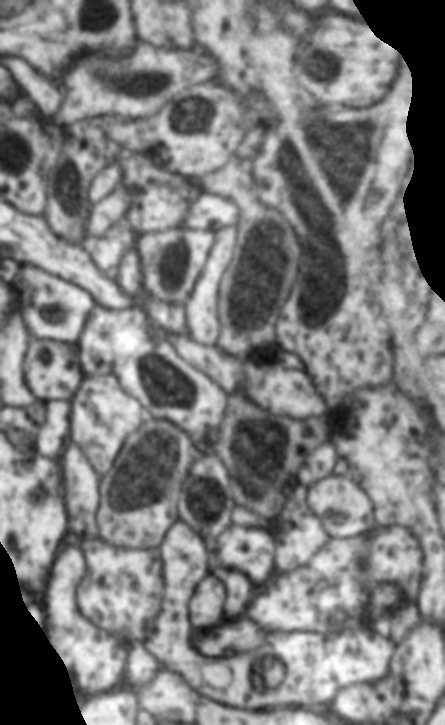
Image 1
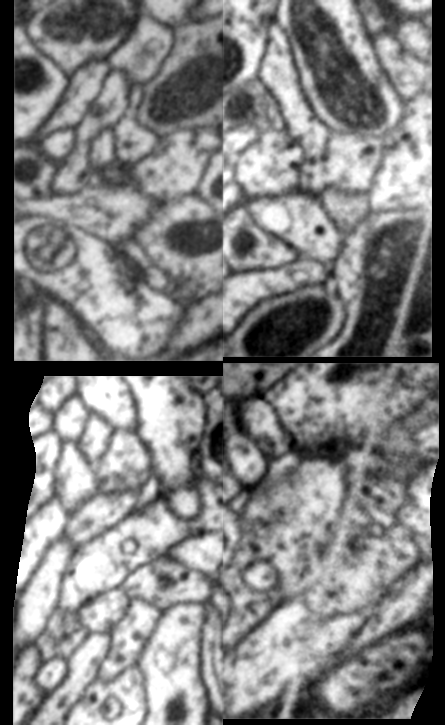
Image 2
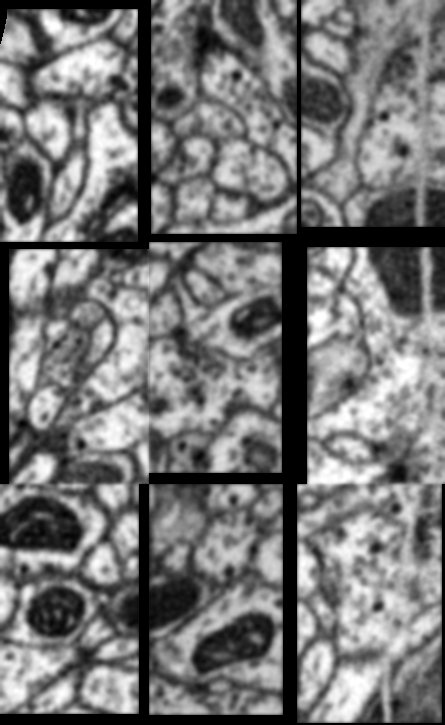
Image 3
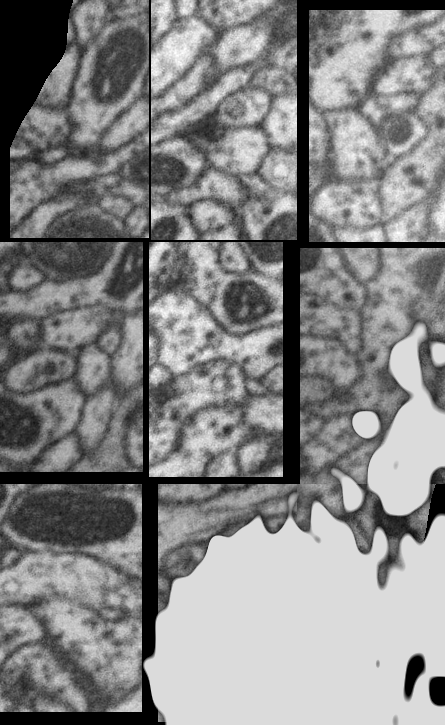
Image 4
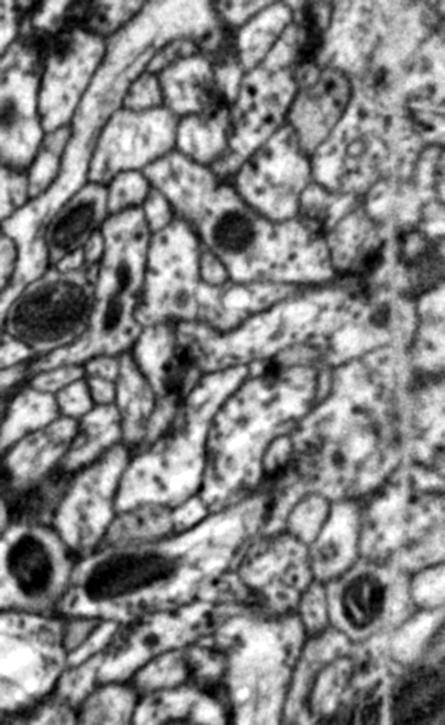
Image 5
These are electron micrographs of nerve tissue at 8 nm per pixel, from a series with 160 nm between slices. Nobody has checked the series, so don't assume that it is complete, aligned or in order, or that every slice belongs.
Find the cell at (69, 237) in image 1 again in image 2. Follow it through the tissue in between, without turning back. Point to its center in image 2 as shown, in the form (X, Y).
(251, 103)

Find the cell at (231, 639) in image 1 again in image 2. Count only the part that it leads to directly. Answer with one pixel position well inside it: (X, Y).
(21, 173)

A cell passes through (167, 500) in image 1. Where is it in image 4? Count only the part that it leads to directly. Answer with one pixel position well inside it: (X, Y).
(43, 368)

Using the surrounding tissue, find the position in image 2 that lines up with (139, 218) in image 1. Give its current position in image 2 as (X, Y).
(253, 196)

